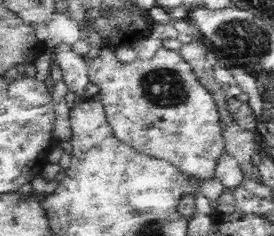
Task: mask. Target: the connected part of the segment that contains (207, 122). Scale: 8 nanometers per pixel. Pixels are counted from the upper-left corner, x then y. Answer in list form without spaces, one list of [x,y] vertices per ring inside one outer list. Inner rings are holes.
[[[161,45],[150,60],[136,58],[124,63],[112,49],[104,47],[100,50],[100,55],[92,60],[88,59],[88,63],[90,82],[99,88],[100,101],[118,139],[142,154],[168,161],[197,180],[206,181],[214,177],[220,156],[227,153],[220,111],[216,110],[214,97],[198,81],[192,67],[182,59],[178,51]]]

